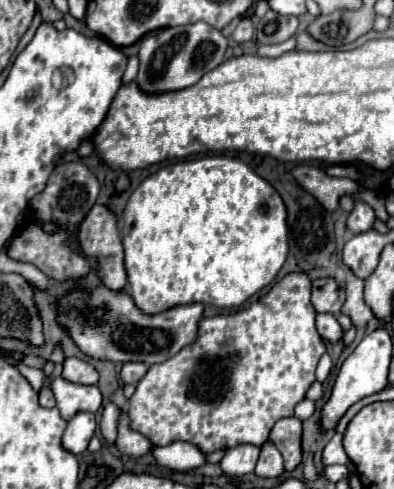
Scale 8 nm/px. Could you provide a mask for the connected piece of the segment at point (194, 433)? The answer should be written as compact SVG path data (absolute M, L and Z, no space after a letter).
M292 272L288 276L284 276L278 284L274 284L274 288L262 296L258 302L250 304L246 310L238 310L234 314L218 314L218 316L212 316L212 318L202 318L198 322L198 336L196 336L196 342L184 346L184 350L180 350L176 356L168 358L166 362L160 362L160 364L152 364L146 372L146 376L138 382L136 386L136 392L134 396L128 400L128 418L130 418L130 428L144 434L148 440L152 440L156 446L168 446L176 440L184 440L184 442L190 442L194 444L198 450L202 450L204 454L210 454L214 450L228 450L228 448L234 448L238 444L254 444L254 446L262 446L272 430L272 426L280 420L280 418L286 418L286 416L292 416L294 414L294 406L298 402L304 400L306 396L306 390L312 386L312 382L316 380L314 378L314 372L316 372L316 366L318 366L318 360L320 356L326 352L326 344L324 340L320 338L316 326L314 326L314 308L310 304L310 278L302 272Z

